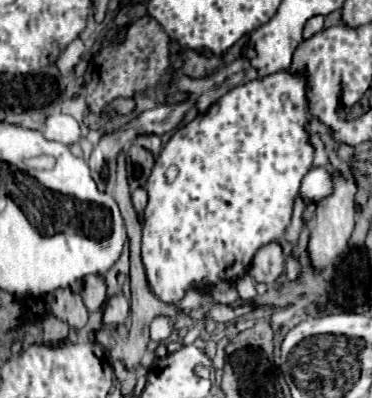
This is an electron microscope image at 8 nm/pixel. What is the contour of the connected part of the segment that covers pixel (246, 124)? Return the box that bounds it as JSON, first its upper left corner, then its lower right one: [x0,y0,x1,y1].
[141,70,315,304]

